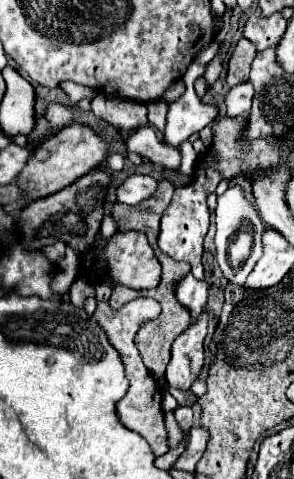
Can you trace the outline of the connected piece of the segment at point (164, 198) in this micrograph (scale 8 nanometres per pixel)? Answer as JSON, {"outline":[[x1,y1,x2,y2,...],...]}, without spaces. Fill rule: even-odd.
{"outline":[[161,181,159,191,151,199,147,199,147,203,139,203,139,205,115,203,111,215,115,217,119,231,129,231,129,229,143,231,151,247,155,247,159,237,159,223,173,199,173,191,175,187,169,181]]}

